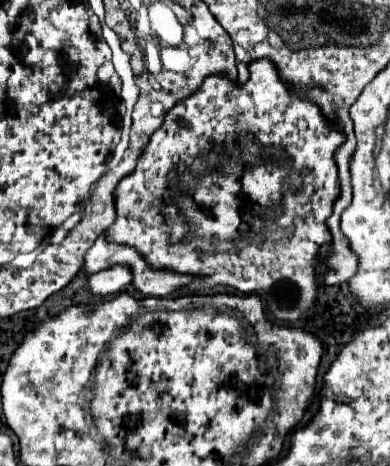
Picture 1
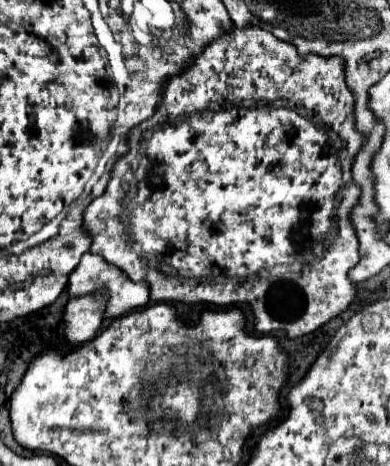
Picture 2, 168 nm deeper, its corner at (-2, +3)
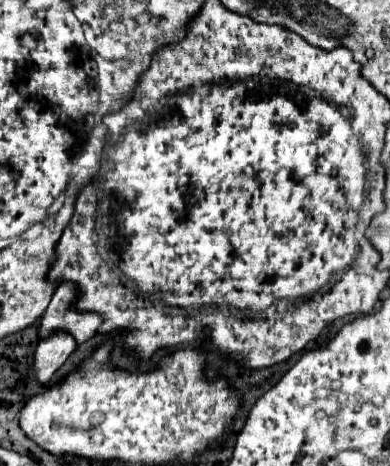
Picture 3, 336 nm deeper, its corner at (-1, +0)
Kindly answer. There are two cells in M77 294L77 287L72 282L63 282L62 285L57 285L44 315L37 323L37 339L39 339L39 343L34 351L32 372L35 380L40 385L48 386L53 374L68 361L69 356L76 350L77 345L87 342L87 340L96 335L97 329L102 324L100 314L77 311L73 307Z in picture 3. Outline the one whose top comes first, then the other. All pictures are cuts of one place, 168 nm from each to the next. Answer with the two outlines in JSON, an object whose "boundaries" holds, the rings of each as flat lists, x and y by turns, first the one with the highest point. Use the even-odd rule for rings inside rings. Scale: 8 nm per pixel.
{"boundaries":[[[72,282,57,285,44,315,37,325,37,339,44,341,53,332,67,332,75,338,76,345,83,344,97,334,102,324,100,314,77,311,73,302,78,290]],[[53,332,49,338,39,341,32,365,35,380,48,386,53,374,68,361,76,348,75,338,67,332]]]}

